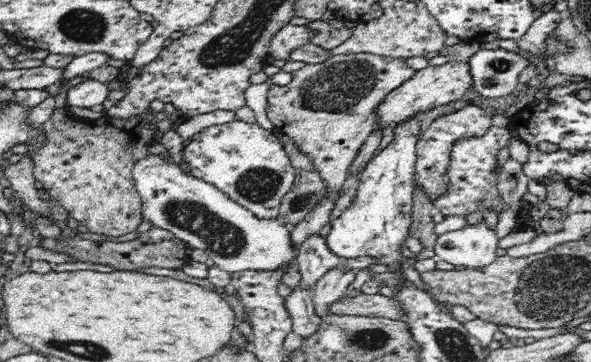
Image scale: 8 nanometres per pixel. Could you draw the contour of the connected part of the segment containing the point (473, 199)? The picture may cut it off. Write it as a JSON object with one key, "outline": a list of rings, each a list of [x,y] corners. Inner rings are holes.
{"outline":[[[492,126],[480,137],[465,137],[453,143],[450,150],[450,163],[445,173],[448,182],[447,190],[431,200],[444,218],[449,215],[467,216],[477,211],[484,213],[489,209],[496,211],[497,214],[503,213],[504,202],[496,189],[499,173],[494,169],[498,165],[498,151],[509,145],[511,139],[508,128]]]}

